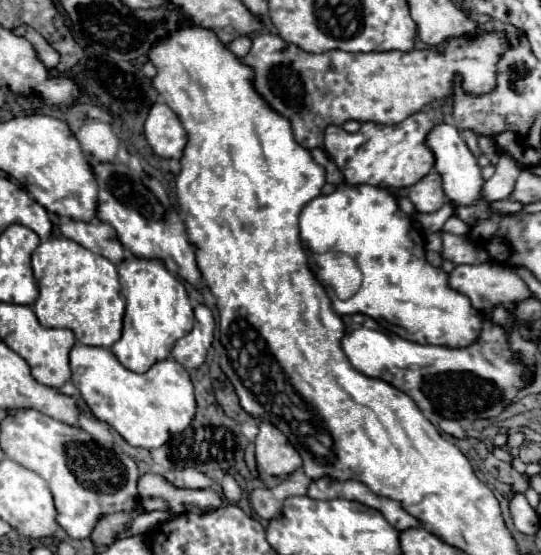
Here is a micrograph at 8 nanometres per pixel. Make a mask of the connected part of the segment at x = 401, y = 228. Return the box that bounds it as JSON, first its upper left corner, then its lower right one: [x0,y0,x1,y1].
[299,185,483,347]

